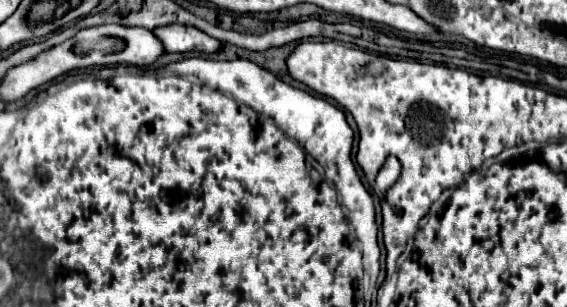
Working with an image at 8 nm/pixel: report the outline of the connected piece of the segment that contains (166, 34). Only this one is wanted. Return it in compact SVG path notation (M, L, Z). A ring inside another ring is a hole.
M168 24L154 28L152 34L162 42L166 52L216 52L218 40L182 24Z

